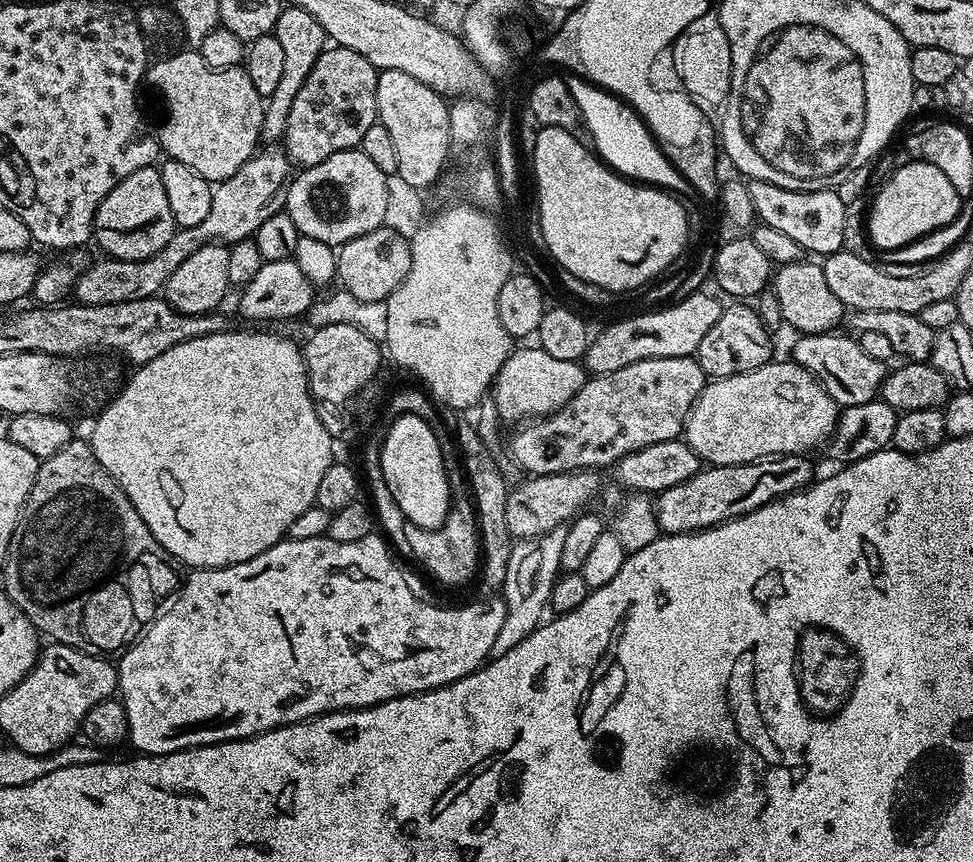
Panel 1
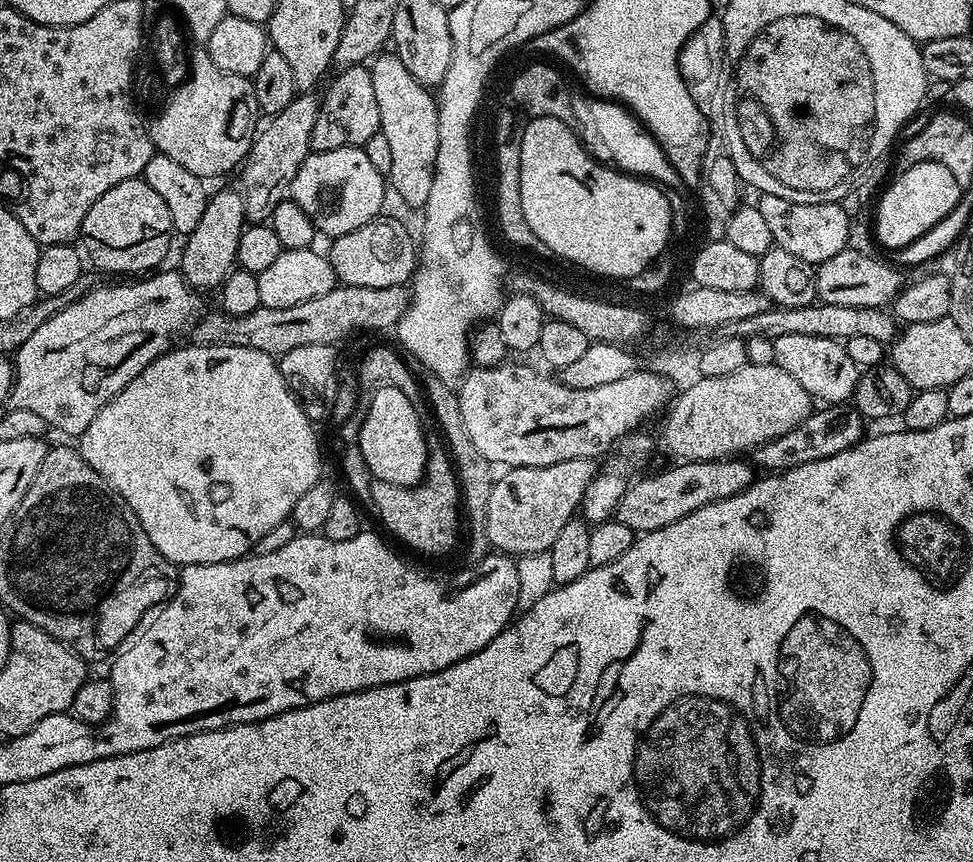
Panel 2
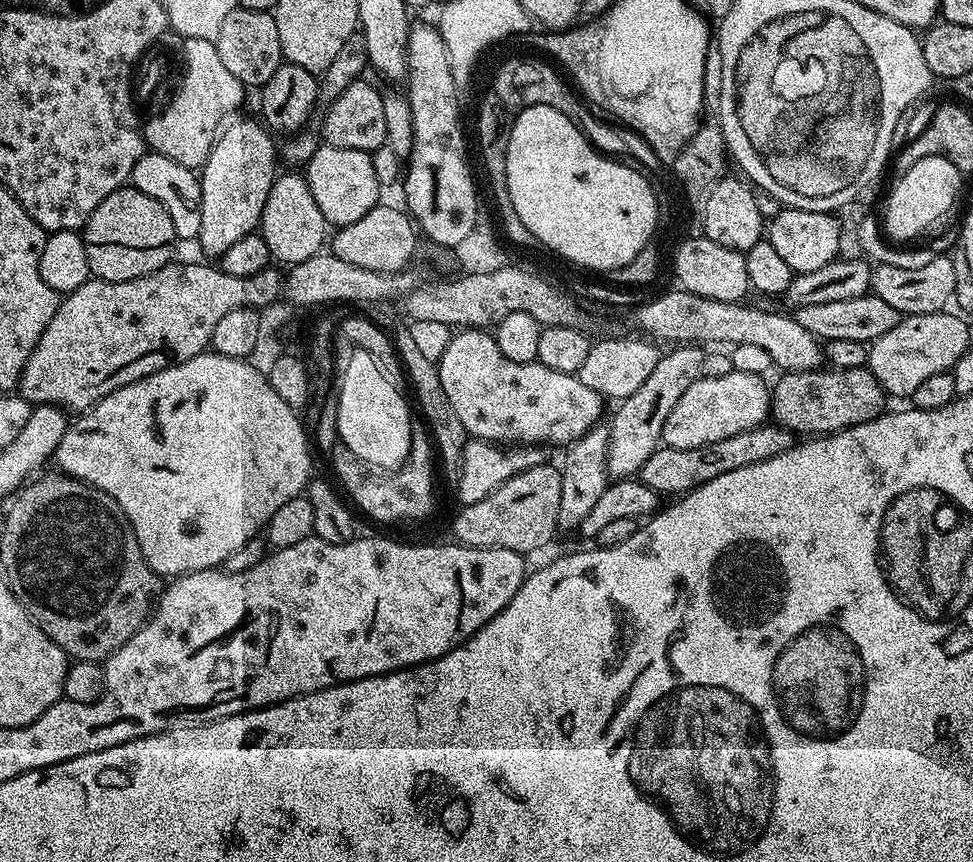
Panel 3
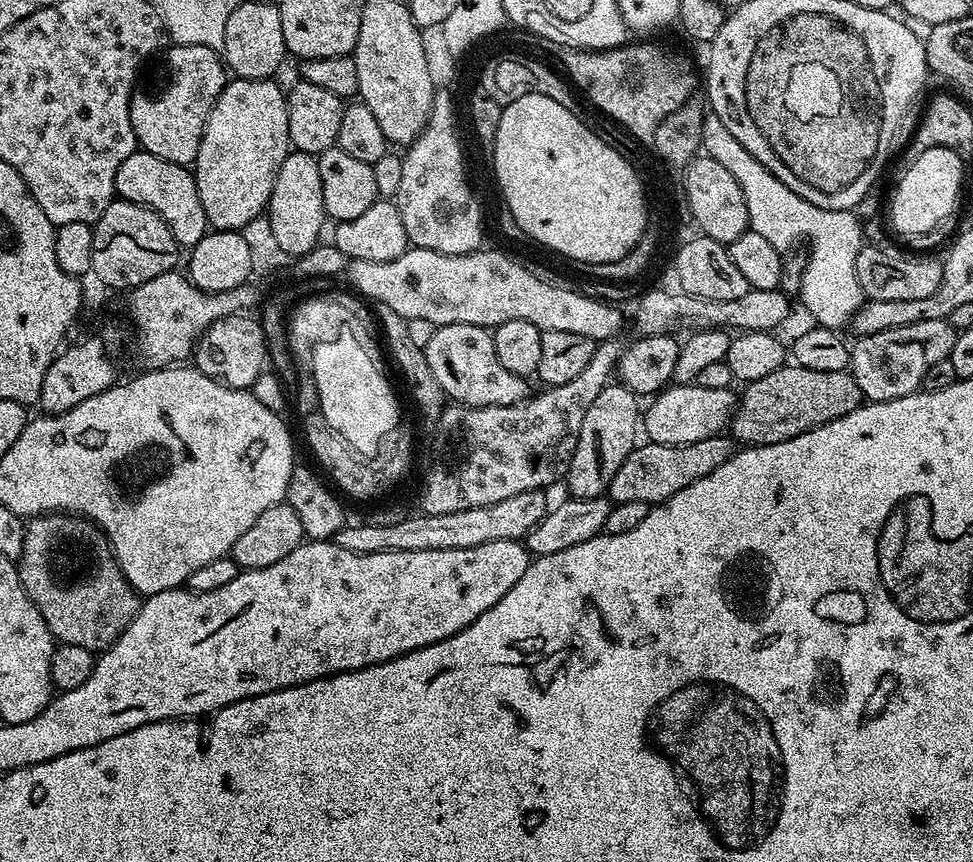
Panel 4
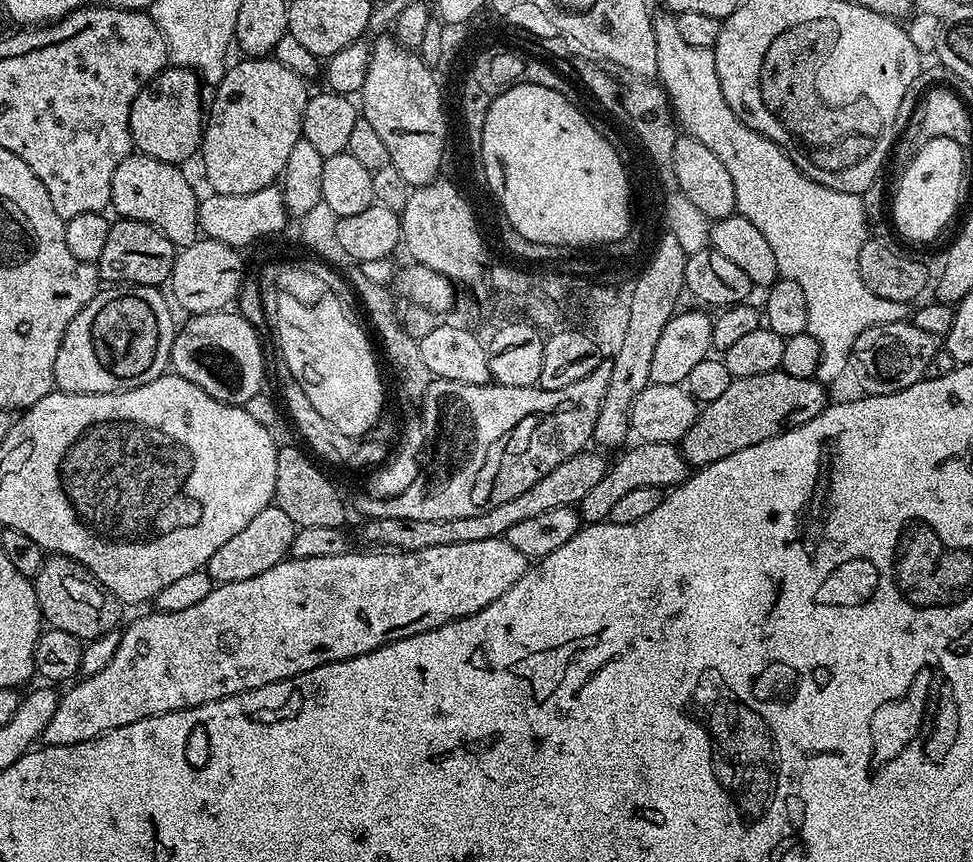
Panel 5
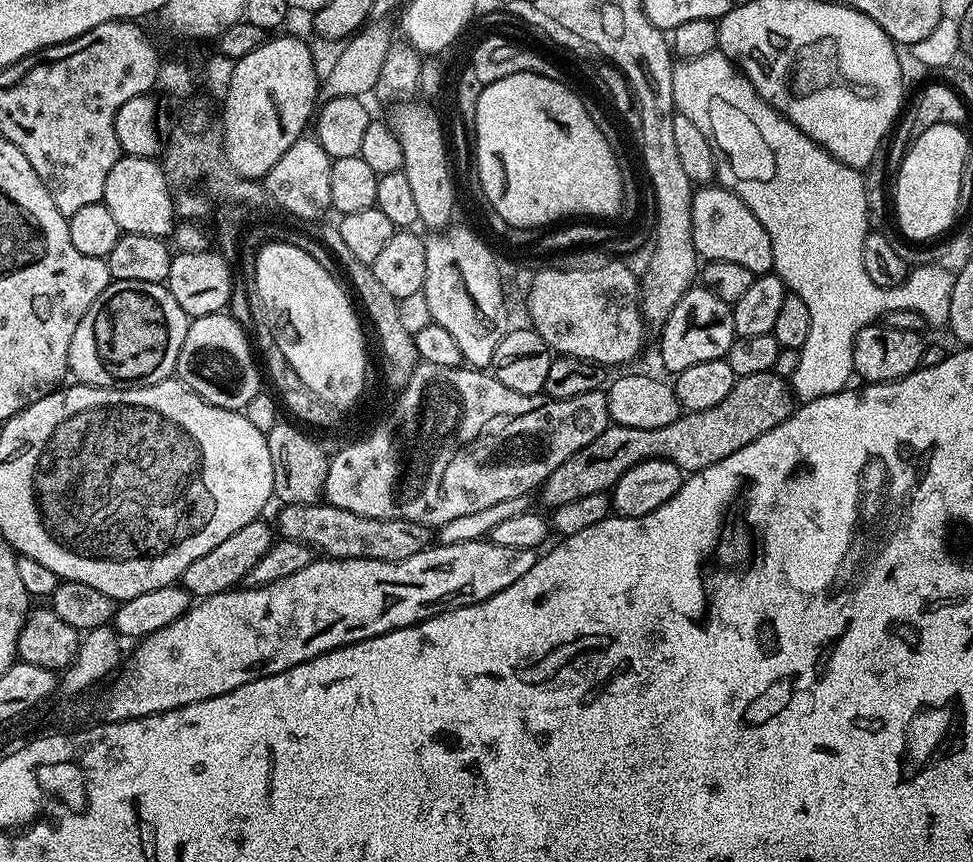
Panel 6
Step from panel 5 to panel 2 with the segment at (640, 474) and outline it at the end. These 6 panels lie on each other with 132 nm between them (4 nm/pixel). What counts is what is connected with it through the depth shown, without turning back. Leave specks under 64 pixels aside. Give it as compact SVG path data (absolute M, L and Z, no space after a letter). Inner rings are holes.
M851 403L830 404L817 407L805 420L798 422L794 430L786 430L778 438L765 444L759 444L754 450L754 464L757 469L765 468L768 474L779 474L794 466L806 466L806 462L818 462L842 450L850 450L866 435L866 421L860 411ZM760 467L760 468L759 468Z

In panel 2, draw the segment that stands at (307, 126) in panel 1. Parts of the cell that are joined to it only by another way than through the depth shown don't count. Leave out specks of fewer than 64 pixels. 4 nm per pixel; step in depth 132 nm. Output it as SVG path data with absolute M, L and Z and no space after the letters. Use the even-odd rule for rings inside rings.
M355 64L341 68L331 77L328 93L323 93L318 118L312 131L312 152L325 152L339 148L359 148L380 129L377 95L374 94L370 67Z

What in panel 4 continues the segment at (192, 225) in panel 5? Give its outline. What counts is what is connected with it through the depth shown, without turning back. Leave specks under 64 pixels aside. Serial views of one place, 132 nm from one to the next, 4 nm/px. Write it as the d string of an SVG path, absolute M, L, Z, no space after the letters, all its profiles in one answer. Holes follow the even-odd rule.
M143 150L130 154L130 158L118 166L116 196L157 212L166 226L170 226L170 234L174 234L181 249L192 249L210 230L206 210L202 210L202 198L198 198L195 175L185 165L166 162L166 158L158 158L158 154Z

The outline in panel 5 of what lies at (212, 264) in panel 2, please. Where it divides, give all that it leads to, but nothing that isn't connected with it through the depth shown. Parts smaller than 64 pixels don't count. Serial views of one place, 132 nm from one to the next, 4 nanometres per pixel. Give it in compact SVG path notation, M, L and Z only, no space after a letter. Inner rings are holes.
M244 58L241 61L241 64L233 63L222 78L222 82L215 85L216 97L212 100L212 108L210 104L207 109L206 123L198 149L199 159L204 159L204 176L208 179L209 189L218 194L254 194L254 190L273 187L283 177L290 150L302 136L302 114L306 110L306 102L310 95L310 89L304 85L307 84L305 77L294 74L294 70L286 70L286 66L282 66L282 62L278 62L275 58Z

